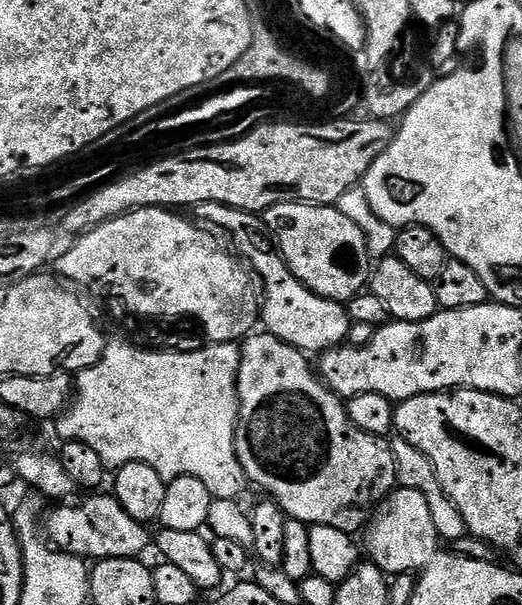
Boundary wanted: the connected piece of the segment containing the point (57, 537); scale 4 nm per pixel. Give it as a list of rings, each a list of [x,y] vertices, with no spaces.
[[[96,492],[81,506],[60,504],[52,515],[46,518],[46,538],[55,549],[65,551],[76,558],[99,560],[101,558],[140,558],[143,550],[150,546],[149,527],[134,520],[122,504],[111,493]]]

